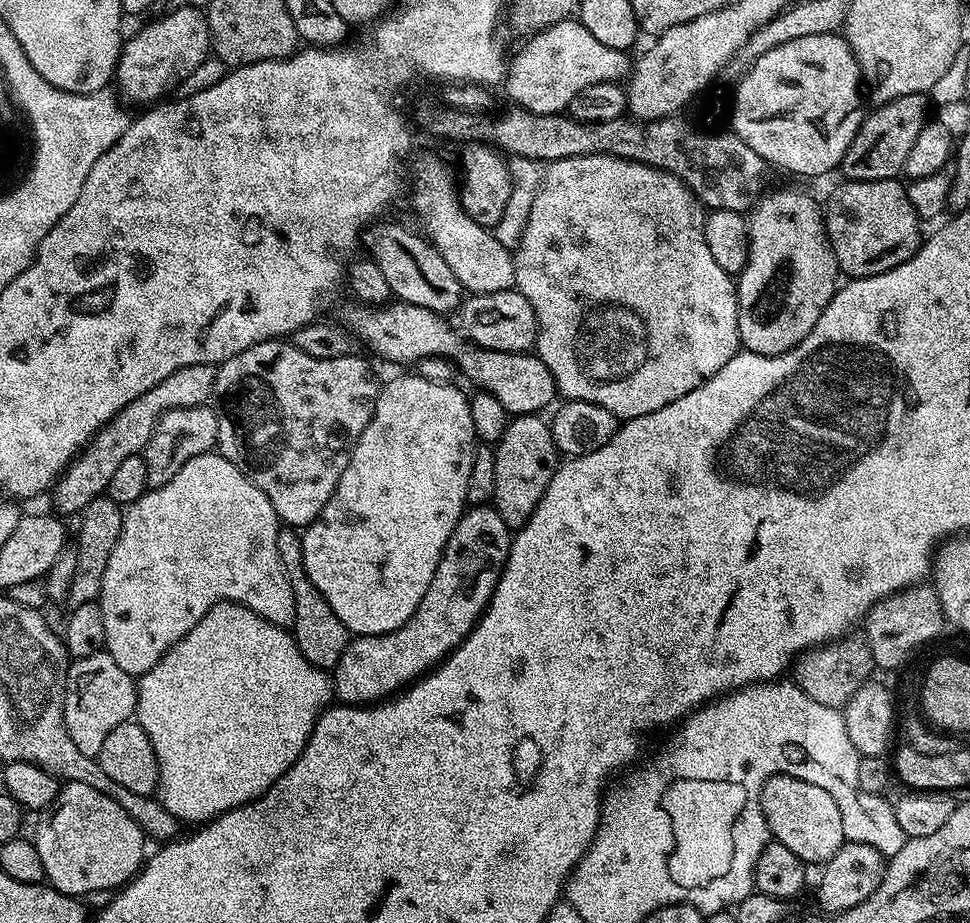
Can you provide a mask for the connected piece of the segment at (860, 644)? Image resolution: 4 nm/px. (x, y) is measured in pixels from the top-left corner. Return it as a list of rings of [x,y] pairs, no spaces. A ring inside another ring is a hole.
[[[845,634],[835,642],[813,647],[803,653],[795,665],[795,683],[802,691],[810,694],[814,702],[822,702],[822,706],[843,709],[849,698],[866,683],[869,683],[871,672],[874,672],[872,651],[863,635]]]

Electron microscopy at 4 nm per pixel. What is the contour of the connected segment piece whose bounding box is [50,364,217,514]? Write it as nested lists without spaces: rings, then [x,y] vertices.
[[[199,364],[198,366],[182,366],[170,374],[170,378],[162,378],[146,394],[134,398],[115,418],[109,420],[72,463],[56,477],[56,483],[50,489],[52,504],[55,511],[83,512],[85,506],[92,500],[105,495],[110,484],[110,477],[118,470],[118,465],[125,458],[139,456],[143,453],[156,429],[156,423],[170,410],[183,408],[198,408],[207,405],[212,399],[214,382],[216,381],[215,364]]]

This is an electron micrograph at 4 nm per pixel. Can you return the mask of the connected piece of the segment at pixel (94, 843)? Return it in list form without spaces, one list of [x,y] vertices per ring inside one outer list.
[[[67,781],[50,810],[39,818],[34,843],[42,858],[44,879],[67,896],[81,898],[90,890],[116,890],[140,871],[145,859],[144,832],[116,796],[98,794],[86,782]]]

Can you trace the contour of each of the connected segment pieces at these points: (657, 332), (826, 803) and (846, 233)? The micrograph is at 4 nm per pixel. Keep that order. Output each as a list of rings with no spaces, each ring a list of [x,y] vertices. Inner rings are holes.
[[[586,154],[585,156],[571,156],[570,158],[562,158],[561,160],[553,160],[543,169],[540,177],[540,189],[534,198],[534,204],[530,206],[530,216],[526,222],[524,229],[520,231],[518,243],[520,245],[514,248],[514,265],[516,267],[516,283],[515,291],[520,292],[526,298],[526,302],[530,302],[530,306],[534,306],[534,314],[536,315],[536,343],[534,345],[534,354],[542,362],[546,362],[546,370],[550,370],[550,374],[554,376],[557,393],[564,400],[581,400],[582,402],[594,402],[594,406],[602,406],[602,410],[610,410],[610,414],[614,414],[617,421],[633,420],[634,418],[642,418],[642,414],[654,414],[654,410],[662,410],[662,406],[670,406],[670,402],[678,402],[678,398],[682,398],[682,394],[690,394],[690,390],[694,390],[698,386],[702,386],[702,382],[706,382],[714,374],[718,374],[718,370],[722,370],[722,366],[726,366],[726,362],[730,362],[730,358],[734,358],[737,352],[741,351],[742,345],[740,335],[738,334],[738,306],[736,305],[736,285],[733,277],[726,270],[722,270],[722,266],[718,266],[718,262],[714,262],[714,258],[710,254],[710,246],[706,246],[706,238],[704,237],[704,217],[705,209],[699,200],[684,183],[672,172],[663,172],[661,168],[651,168],[649,164],[642,164],[638,160],[627,160],[626,158],[618,158],[608,154]]]
[[[783,772],[765,782],[758,799],[764,824],[772,831],[771,839],[786,846],[786,850],[794,850],[805,865],[823,865],[846,842],[838,802],[834,802],[834,798],[814,782],[802,782],[802,778],[787,776]]]
[[[899,179],[894,180],[844,180],[833,190],[828,196],[828,201],[823,201],[822,215],[824,217],[824,229],[828,232],[828,241],[834,250],[834,258],[836,259],[836,267],[841,273],[845,272],[845,277],[859,278],[862,276],[873,276],[874,274],[882,274],[886,270],[894,270],[894,266],[902,266],[911,256],[920,249],[922,243],[922,235],[920,236],[920,227],[922,221],[920,216],[914,210],[914,206],[910,206],[910,198],[908,197],[908,189]]]

